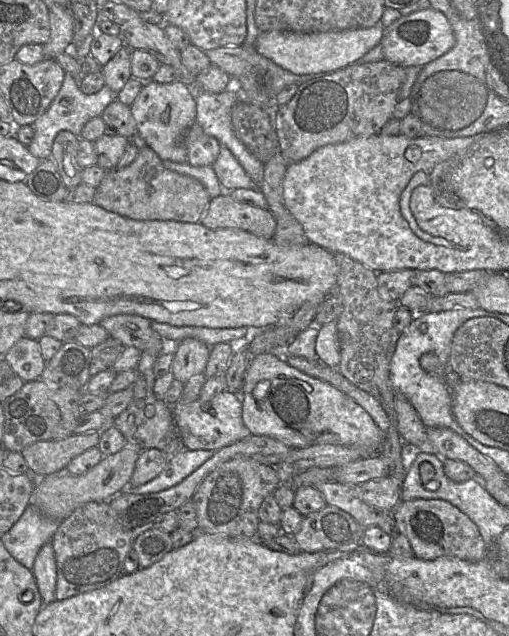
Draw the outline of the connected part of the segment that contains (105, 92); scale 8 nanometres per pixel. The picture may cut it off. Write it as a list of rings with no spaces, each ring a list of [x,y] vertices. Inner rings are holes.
[[[65,72],[62,86],[46,112],[33,124],[34,137],[27,146],[29,152],[38,159],[51,158],[53,141],[60,131],[70,131],[80,137],[84,125],[92,118],[101,116],[104,109],[115,99],[117,95],[106,85],[97,93],[85,94],[79,88],[79,80],[70,73]]]

